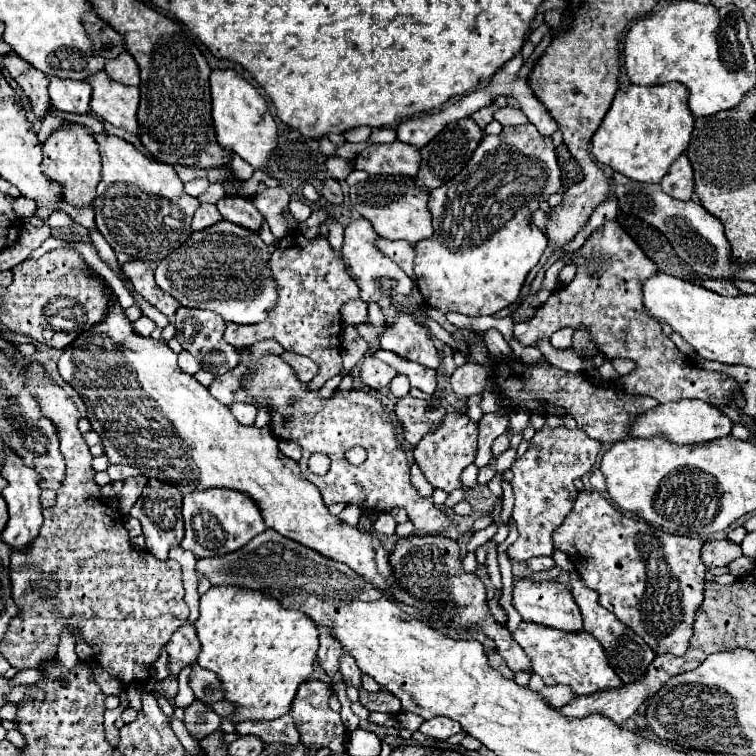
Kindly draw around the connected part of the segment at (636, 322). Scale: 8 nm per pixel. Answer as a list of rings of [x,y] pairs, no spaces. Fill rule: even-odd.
[[[612,219],[612,221],[604,223],[604,227],[596,229],[584,241],[584,245],[572,255],[572,263],[576,265],[576,275],[564,287],[564,291],[554,291],[550,295],[550,299],[546,301],[546,305],[542,305],[542,309],[538,309],[536,317],[532,317],[530,321],[514,325],[514,337],[522,345],[538,347],[540,339],[550,339],[550,335],[562,327],[570,327],[574,331],[584,327],[590,333],[590,341],[596,345],[596,349],[600,353],[604,353],[606,359],[624,357],[624,359],[632,359],[636,363],[636,369],[624,377],[622,389],[628,395],[642,395],[642,397],[648,395],[648,397],[654,397],[658,403],[672,403],[672,401],[680,401],[680,399],[700,399],[700,401],[706,401],[718,409],[726,407],[734,401],[732,393],[742,389],[740,383],[726,373],[704,371],[700,367],[694,367],[690,363],[690,359],[684,353],[680,353],[678,347],[668,337],[662,335],[662,327],[658,325],[658,321],[652,321],[652,317],[646,313],[646,309],[642,309],[642,287],[640,287],[640,283],[646,277],[656,273],[656,265],[654,265],[654,261],[650,261],[644,255],[644,251],[640,251],[640,247],[620,227],[618,221]]]

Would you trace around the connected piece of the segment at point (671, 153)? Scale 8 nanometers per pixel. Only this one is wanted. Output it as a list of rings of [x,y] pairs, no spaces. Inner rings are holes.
[[[666,83],[666,85],[656,85],[656,87],[640,87],[640,85],[630,85],[622,91],[616,93],[610,111],[606,113],[602,125],[592,137],[592,155],[598,163],[612,167],[614,171],[642,183],[660,183],[660,179],[668,173],[670,165],[674,159],[678,159],[688,143],[690,143],[690,133],[694,127],[694,115],[690,113],[686,105],[686,89],[684,85],[678,83]]]

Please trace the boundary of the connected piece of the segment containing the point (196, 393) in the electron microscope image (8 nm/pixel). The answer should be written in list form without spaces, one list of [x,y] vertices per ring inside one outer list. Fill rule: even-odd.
[[[114,301],[102,323],[94,325],[90,331],[80,335],[74,345],[70,345],[70,349],[62,351],[58,373],[70,387],[78,391],[80,399],[84,401],[88,411],[86,417],[92,429],[100,435],[104,455],[110,463],[138,467],[146,477],[174,485],[184,495],[214,487],[240,491],[258,505],[266,529],[274,529],[280,535],[310,547],[332,561],[348,565],[354,569],[354,573],[364,577],[380,591],[390,591],[392,585],[398,585],[388,559],[390,551],[382,545],[382,541],[368,533],[360,533],[356,527],[346,525],[328,513],[318,487],[306,481],[300,475],[298,463],[288,459],[278,449],[278,439],[274,437],[272,429],[240,425],[230,409],[216,401],[206,387],[202,387],[192,375],[180,371],[178,355],[166,343],[134,335],[132,323],[126,319],[118,301]]]

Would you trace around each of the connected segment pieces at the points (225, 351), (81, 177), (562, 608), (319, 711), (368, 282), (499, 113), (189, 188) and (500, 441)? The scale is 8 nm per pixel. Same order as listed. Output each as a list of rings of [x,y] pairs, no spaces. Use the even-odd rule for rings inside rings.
[[[178,307],[178,311],[174,313],[174,327],[176,327],[176,335],[174,335],[176,341],[184,347],[184,351],[192,353],[198,359],[198,363],[204,371],[210,371],[212,375],[224,375],[226,371],[230,371],[238,365],[238,361],[240,361],[238,351],[222,339],[226,321],[218,313]]]
[[[64,125],[48,137],[42,151],[44,151],[42,173],[62,187],[60,191],[62,201],[78,209],[92,205],[96,199],[96,185],[102,181],[100,153],[94,135],[84,125]]]
[[[520,579],[516,583],[516,589],[512,591],[512,603],[516,611],[522,615],[524,621],[546,625],[552,629],[560,629],[566,633],[578,633],[582,631],[582,615],[580,609],[572,597],[572,593],[562,583],[534,583],[530,579]]]
[[[308,679],[300,685],[296,697],[294,697],[294,703],[292,703],[292,711],[290,715],[294,717],[296,725],[298,725],[298,731],[300,731],[300,737],[302,737],[302,743],[306,747],[316,747],[316,749],[324,749],[328,747],[330,753],[344,753],[344,743],[346,743],[346,727],[342,725],[342,719],[340,719],[340,713],[332,711],[328,707],[328,699],[334,695],[334,689],[330,683],[324,683],[320,679]]]
[[[358,219],[344,229],[342,259],[344,259],[348,273],[354,277],[356,285],[360,287],[360,299],[366,301],[366,303],[372,303],[372,301],[378,301],[380,297],[392,297],[392,295],[398,295],[398,293],[410,295],[414,281],[394,261],[390,261],[388,257],[378,253],[374,239],[376,239],[376,233],[366,219]]]
[[[510,105],[496,109],[496,111],[494,111],[494,119],[496,119],[502,127],[508,127],[508,125],[522,125],[522,123],[528,121],[526,115],[524,115],[520,109],[510,107]]]
[[[192,179],[192,181],[188,181],[184,187],[186,187],[186,193],[188,193],[188,195],[198,197],[200,193],[204,193],[204,191],[208,189],[208,179]]]
[[[509,429],[506,433],[496,438],[492,444],[492,454],[494,456],[499,455],[509,448],[510,444],[510,433]]]

